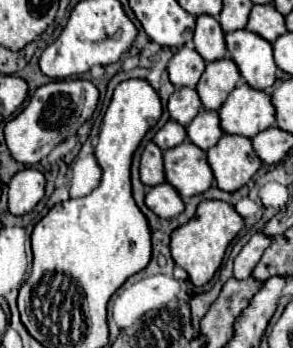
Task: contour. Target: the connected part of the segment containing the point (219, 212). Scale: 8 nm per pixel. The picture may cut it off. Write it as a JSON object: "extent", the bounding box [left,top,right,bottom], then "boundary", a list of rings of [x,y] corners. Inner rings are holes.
{"extent":[171,199,245,287],"boundary":[[[213,199],[201,201],[195,217],[171,233],[171,255],[175,263],[189,273],[191,283],[195,287],[201,287],[215,275],[215,271],[223,261],[227,245],[243,227],[245,223],[241,215],[233,209],[233,205],[225,201],[213,201]]]}

